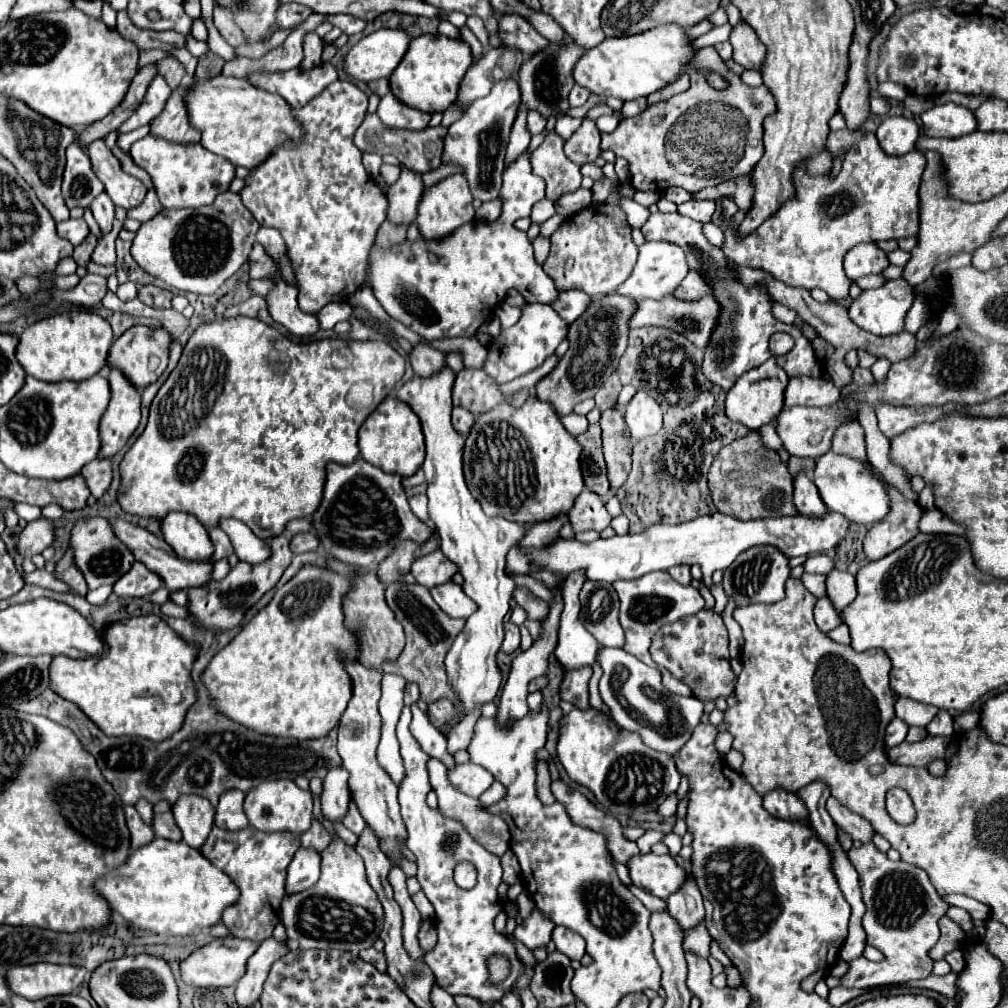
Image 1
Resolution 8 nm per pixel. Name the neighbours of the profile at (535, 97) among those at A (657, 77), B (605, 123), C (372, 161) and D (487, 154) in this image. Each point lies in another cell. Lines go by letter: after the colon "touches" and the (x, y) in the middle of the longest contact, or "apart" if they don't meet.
A: touches (575, 65)
B: apart
C: apart
D: touches (519, 89)

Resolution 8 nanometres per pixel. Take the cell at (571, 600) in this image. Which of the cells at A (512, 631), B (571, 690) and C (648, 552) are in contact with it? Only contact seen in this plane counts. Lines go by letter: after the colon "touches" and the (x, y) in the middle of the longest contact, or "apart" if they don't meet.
A: apart
B: touches (577, 667)
C: touches (569, 575)

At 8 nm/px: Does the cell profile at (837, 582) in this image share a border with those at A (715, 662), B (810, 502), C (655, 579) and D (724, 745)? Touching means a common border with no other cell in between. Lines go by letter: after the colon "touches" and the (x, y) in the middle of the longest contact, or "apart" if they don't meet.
A: apart
B: apart
C: apart
D: apart

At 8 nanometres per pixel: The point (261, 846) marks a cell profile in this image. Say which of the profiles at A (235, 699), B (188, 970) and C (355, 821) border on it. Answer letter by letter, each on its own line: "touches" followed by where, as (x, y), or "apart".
A: apart
B: touches (244, 938)
C: apart

